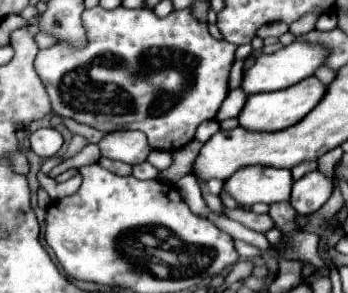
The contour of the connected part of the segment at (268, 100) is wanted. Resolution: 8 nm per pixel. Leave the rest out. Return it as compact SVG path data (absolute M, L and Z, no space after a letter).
M308 77L296 83L296 87L288 87L288 91L272 91L268 95L250 95L246 99L244 109L238 115L238 123L248 131L280 131L280 129L292 127L318 105L324 91L326 87L316 77Z

